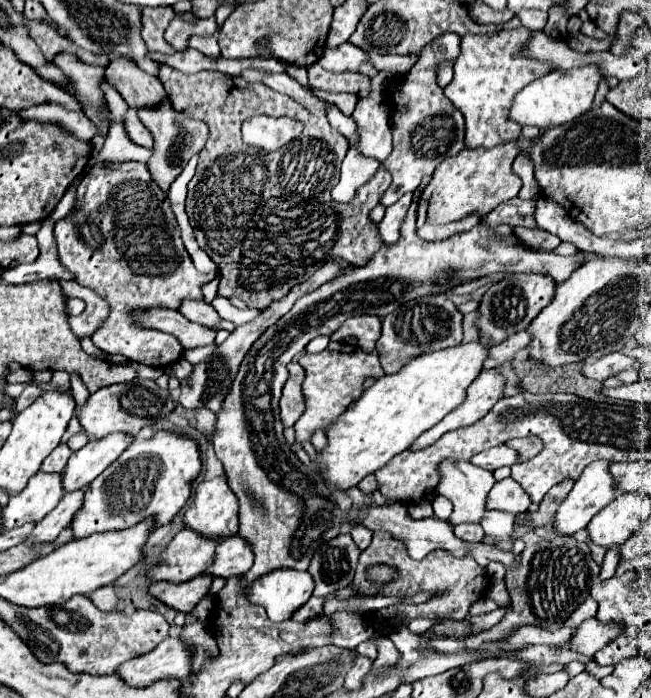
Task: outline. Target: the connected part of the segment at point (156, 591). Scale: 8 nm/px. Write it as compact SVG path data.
M197 575L185 583L157 581L157 583L149 585L149 593L177 611L191 613L195 609L195 605L203 597L207 597L211 581L213 579L209 579L209 575Z

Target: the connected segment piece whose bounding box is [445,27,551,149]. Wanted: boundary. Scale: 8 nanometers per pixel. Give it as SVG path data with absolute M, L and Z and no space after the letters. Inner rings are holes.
M519 27L499 31L495 35L465 35L461 37L461 55L455 61L453 81L445 87L445 95L465 117L465 145L467 149L491 149L503 141L517 139L521 127L509 123L509 107L513 95L533 79L549 73L551 67L537 61L527 61L517 55L519 47L529 39L529 29Z

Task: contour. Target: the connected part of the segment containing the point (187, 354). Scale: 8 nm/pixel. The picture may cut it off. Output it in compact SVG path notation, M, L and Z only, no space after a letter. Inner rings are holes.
M216 344L198 347L195 349L186 349L183 352L183 357L185 360L190 362L191 364L196 364L201 361L206 360L206 358L211 357L217 348Z

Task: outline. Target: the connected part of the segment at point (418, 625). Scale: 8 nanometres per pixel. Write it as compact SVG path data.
M415 619L415 621L411 621L407 627L409 627L409 631L413 631L415 635L421 635L421 633L425 633L429 627L433 627L435 623L441 623L441 621L445 621L445 619L435 619L435 621L425 621L425 619Z

